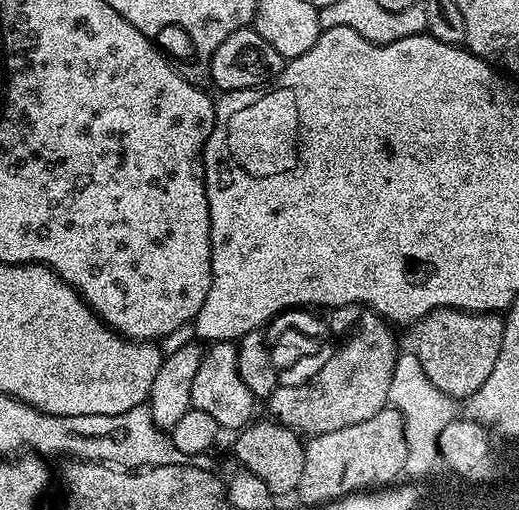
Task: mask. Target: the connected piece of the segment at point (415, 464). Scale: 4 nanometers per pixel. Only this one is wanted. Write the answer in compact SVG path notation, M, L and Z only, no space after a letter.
M413 351L399 352L396 359L396 371L392 371L392 387L388 387L389 404L404 419L404 439L408 447L405 476L410 479L429 478L432 468L430 462L438 455L440 435L444 435L444 427L455 420L455 402L440 387L432 384L432 379L424 375L424 367L420 364L417 353Z

